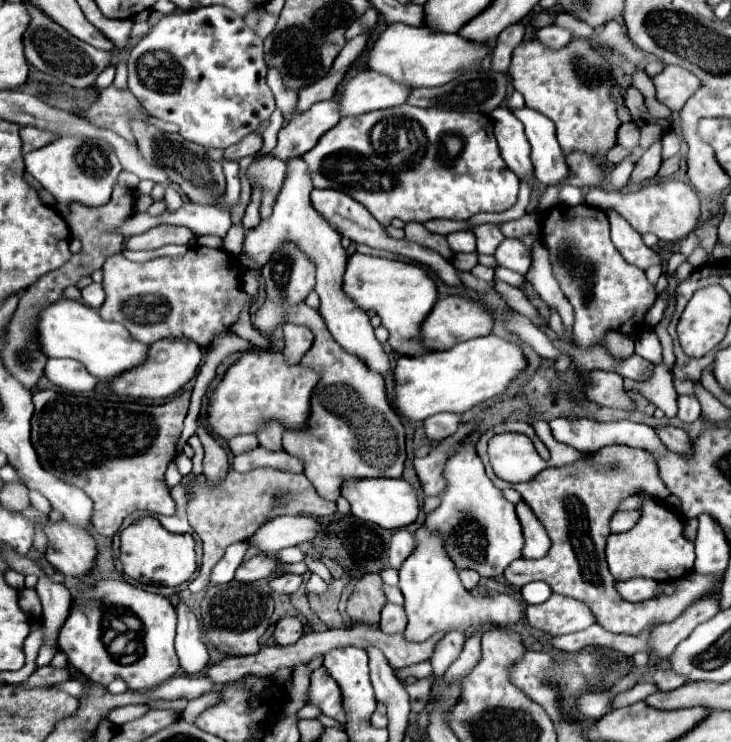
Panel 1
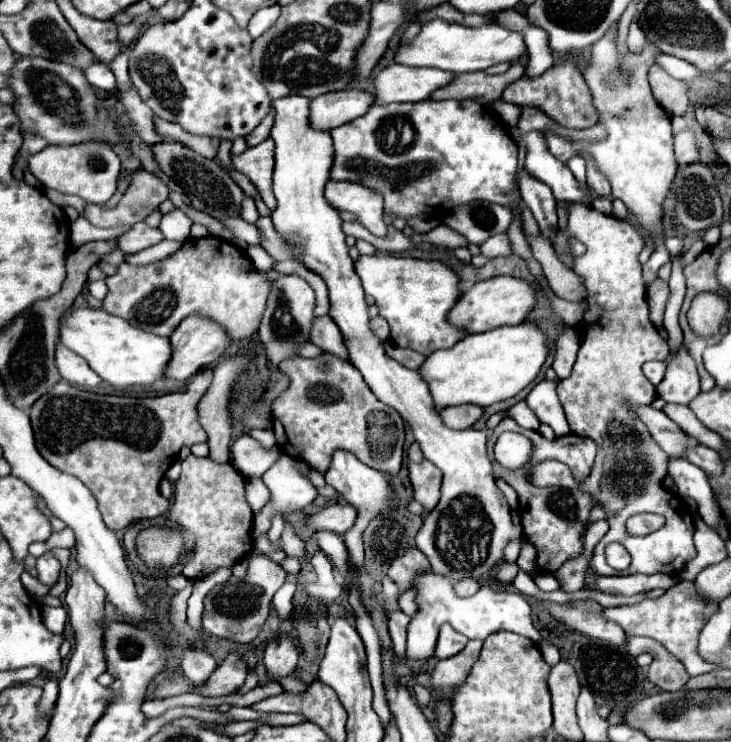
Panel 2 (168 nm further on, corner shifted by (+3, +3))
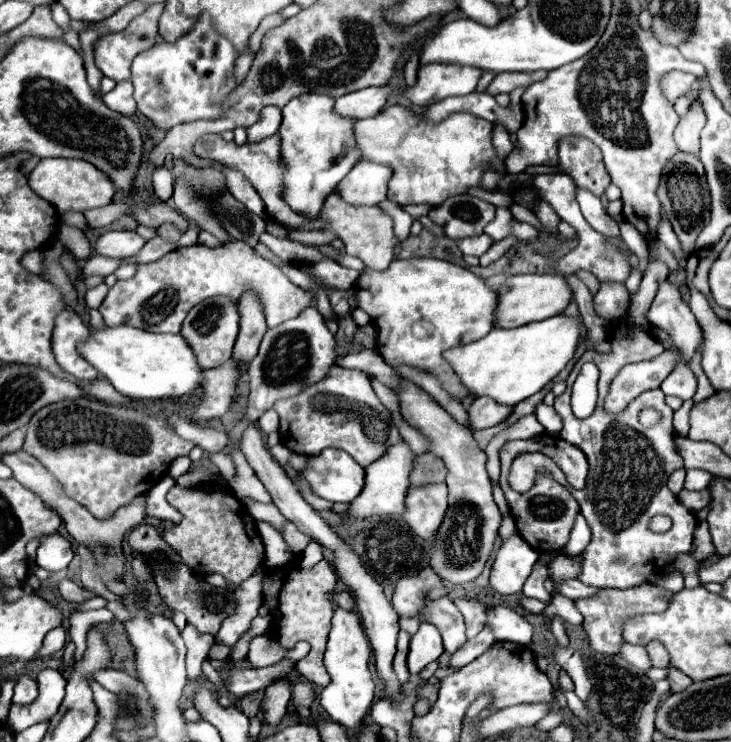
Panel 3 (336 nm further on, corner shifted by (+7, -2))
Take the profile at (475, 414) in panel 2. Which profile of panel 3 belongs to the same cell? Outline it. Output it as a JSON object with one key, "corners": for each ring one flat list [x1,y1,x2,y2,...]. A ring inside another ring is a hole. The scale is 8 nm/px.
{"corners":[[474,398,474,402,468,406,468,420,470,428,480,430,480,428,490,428,500,424,508,414,512,412,510,406,496,404,488,398]]}

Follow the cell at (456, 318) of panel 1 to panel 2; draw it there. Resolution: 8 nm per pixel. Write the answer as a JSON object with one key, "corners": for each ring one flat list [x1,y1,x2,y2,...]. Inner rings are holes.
{"corners":[[500,275,486,281,478,281,470,291,466,291,458,299,450,313,450,321,466,329,468,333,484,333,502,325,518,325,526,321,530,311,536,307,536,295,538,289,532,283,512,275]]}

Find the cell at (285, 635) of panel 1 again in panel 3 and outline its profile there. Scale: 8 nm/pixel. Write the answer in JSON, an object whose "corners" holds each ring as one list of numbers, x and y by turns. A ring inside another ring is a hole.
{"corners":[[274,680,266,690,262,698,262,716,270,726,278,726,280,718,286,712,290,700,290,680]]}

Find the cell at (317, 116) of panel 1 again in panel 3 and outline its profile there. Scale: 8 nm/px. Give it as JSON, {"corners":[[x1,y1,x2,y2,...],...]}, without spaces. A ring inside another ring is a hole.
{"corners":[[386,86,380,88,364,88,342,98,336,98,334,112,348,118,348,120,362,120,368,116,376,116,388,98,390,90]]}

